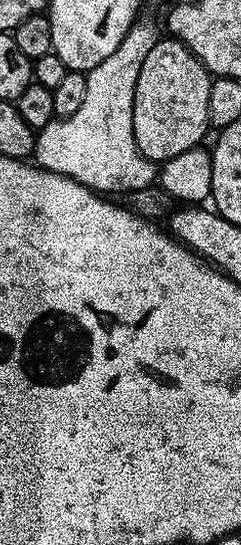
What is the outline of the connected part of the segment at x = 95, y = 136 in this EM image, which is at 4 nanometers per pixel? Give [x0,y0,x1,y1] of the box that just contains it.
[35,18,162,196]

